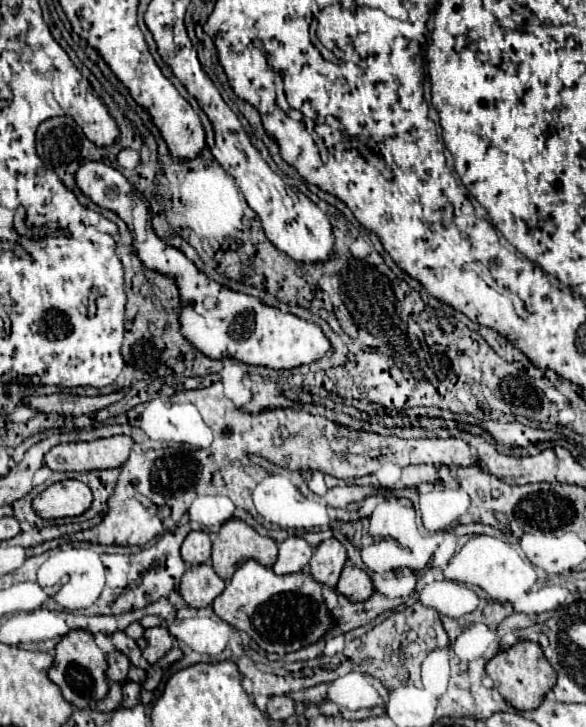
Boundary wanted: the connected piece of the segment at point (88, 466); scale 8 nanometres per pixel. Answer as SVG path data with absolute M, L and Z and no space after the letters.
M111 436L93 442L57 444L45 454L45 466L49 466L55 472L119 468L129 458L131 446L133 440L129 436Z

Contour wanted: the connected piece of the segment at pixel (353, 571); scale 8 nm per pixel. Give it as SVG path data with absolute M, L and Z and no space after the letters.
M345 566L337 584L337 592L349 602L365 602L373 594L373 582L365 570L357 566Z

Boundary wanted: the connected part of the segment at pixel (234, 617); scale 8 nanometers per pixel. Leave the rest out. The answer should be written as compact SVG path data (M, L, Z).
M247 560L213 600L213 612L233 628L247 632L265 652L287 654L317 642L333 626L321 590L323 586L305 572L277 576L271 568Z

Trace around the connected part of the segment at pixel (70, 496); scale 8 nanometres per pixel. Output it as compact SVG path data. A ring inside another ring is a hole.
M61 480L45 488L33 500L33 510L41 518L79 516L91 506L91 490L79 480Z

